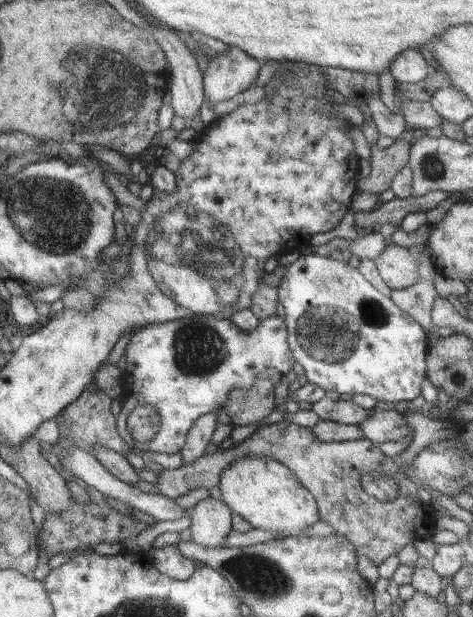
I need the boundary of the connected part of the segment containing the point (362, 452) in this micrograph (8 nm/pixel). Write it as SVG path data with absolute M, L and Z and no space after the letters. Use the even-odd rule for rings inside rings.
M286 420L258 426L251 436L248 436L239 444L233 445L228 450L217 452L211 448L201 458L188 465L181 465L178 469L164 469L158 473L158 481L152 483L152 485L158 489L159 495L172 499L190 493L195 489L204 488L207 490L218 487L220 476L233 461L250 456L269 457L286 466L297 477L299 484L305 490L308 490L309 494L312 494L318 507L319 520L332 526L338 532L338 535L345 537L355 547L357 555L364 555L376 567L388 556L397 555L406 544L412 543L412 540L431 539L436 530L436 514L431 508L431 504L420 501L417 494L418 487L399 470L399 466L393 462L392 458L382 454L376 443L366 439L345 442L321 442L314 437L308 427L298 426L298 424L293 424ZM374 471L392 478L398 488L397 496L394 499L379 501L364 492L359 479L362 475Z

